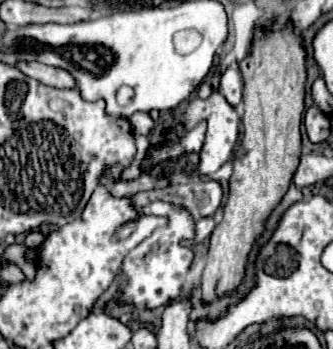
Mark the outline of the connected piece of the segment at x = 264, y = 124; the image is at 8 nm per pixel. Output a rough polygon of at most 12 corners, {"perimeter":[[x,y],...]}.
{"perimeter":[[289,23],[239,63],[243,139],[201,301],[231,295],[301,157],[305,51]]}

